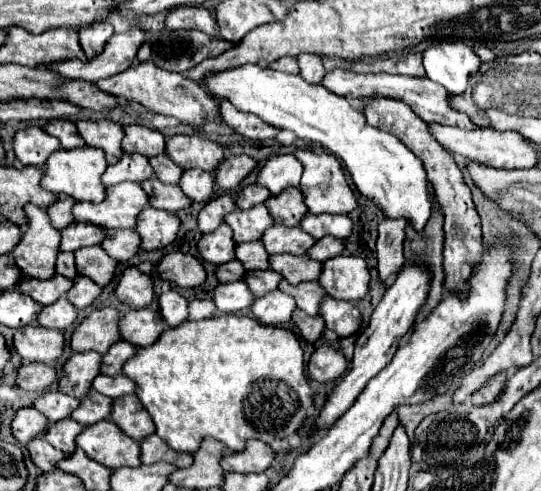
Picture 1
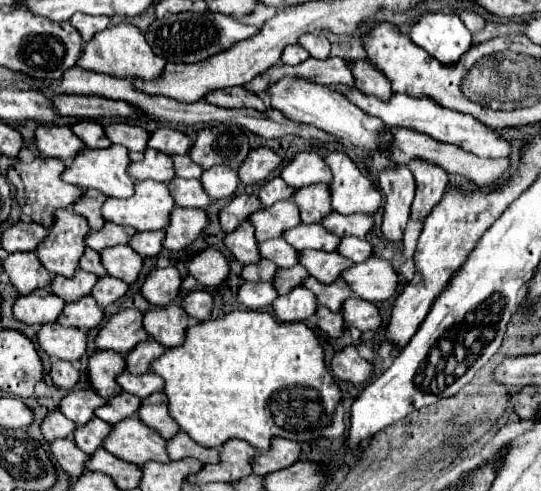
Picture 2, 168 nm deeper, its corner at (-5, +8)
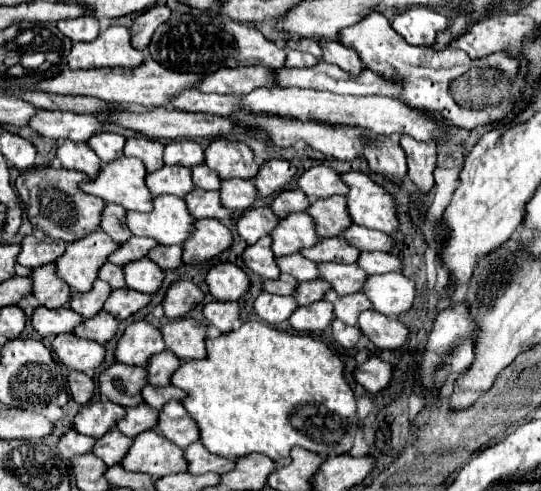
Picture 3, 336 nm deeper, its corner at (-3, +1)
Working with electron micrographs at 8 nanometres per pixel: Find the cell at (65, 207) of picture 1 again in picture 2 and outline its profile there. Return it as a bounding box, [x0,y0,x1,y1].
[71,189,105,229]

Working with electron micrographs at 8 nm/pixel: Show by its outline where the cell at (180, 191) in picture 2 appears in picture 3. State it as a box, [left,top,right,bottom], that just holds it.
[185,188,231,220]

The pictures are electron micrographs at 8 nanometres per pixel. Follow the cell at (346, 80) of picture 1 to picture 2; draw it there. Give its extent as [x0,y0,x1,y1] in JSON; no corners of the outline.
[247,57,355,93]

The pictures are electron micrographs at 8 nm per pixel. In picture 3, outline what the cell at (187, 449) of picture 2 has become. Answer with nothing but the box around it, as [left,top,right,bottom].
[185,442,235,474]

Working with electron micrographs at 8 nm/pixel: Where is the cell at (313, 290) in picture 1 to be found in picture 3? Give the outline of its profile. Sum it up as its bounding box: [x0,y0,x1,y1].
[327,292,373,326]

